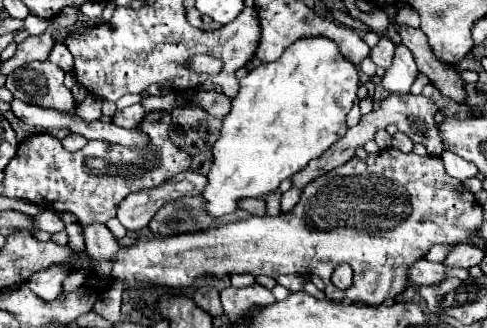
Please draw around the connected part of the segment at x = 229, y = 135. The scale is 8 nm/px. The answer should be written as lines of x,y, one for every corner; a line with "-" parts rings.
308,37
290,45
278,61
254,67
242,81
240,91
232,99
232,109
222,121
220,137
212,145
214,163
206,175
208,185
202,189
206,213
214,217
230,215
246,197
260,199
278,189
284,179
304,169
308,161
320,157
346,133
346,115
350,113
356,91
360,87
358,69
340,57
334,41
326,37

